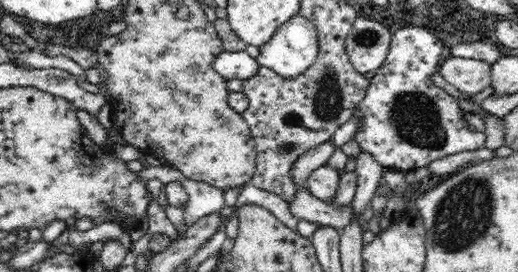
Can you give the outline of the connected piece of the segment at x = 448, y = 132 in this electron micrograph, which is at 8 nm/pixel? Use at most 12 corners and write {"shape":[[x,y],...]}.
{"shape":[[418,26],[354,114],[383,168],[427,167],[484,147],[458,99],[432,83],[442,43]]}

